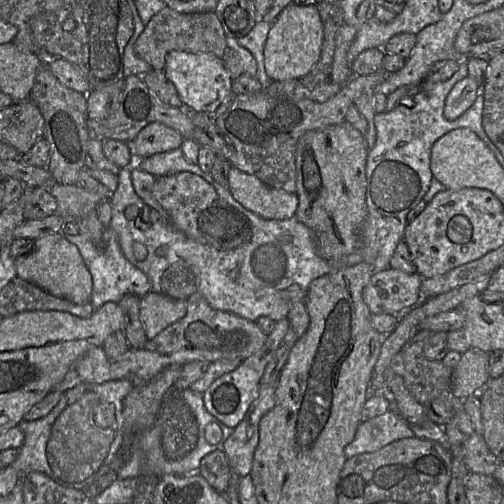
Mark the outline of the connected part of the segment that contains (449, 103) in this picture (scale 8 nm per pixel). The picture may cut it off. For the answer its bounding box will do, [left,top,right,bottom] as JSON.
[444,76,482,121]

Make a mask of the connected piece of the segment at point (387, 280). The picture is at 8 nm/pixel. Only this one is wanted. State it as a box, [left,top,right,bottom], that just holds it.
[363,269,423,316]

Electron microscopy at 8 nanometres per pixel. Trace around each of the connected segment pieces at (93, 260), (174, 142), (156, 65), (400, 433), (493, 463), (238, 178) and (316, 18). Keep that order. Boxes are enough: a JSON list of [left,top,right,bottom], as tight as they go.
[[64,226,151,309],[126,122,184,160],[135,6,226,70],[345,409,416,459],[464,432,501,475],[229,166,299,220],[264,5,324,81]]

